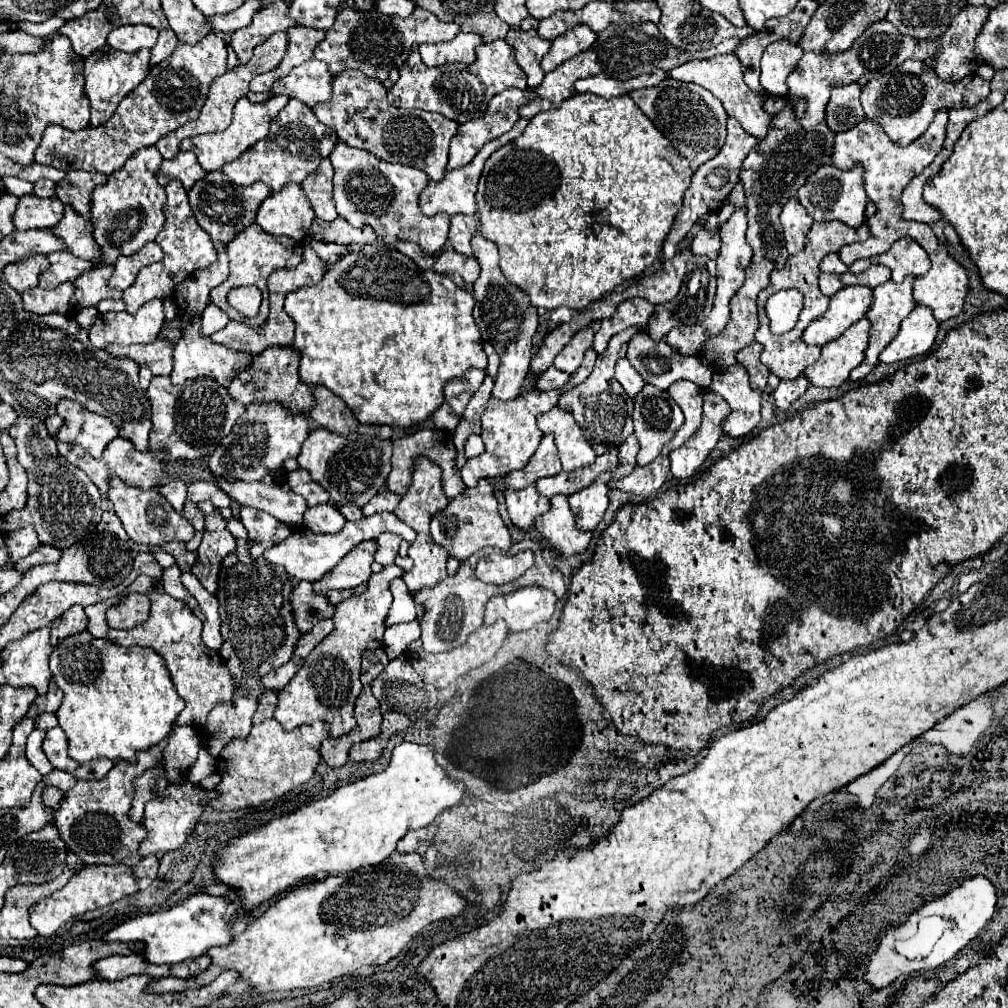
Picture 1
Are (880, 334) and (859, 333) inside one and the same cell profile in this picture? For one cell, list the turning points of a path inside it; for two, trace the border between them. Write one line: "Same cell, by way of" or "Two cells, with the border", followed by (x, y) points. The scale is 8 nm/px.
Two cells, with the border (850, 379), (850, 373), (863, 361), (866, 349), (868, 348), (868, 341), (870, 336), (870, 322), (864, 317)

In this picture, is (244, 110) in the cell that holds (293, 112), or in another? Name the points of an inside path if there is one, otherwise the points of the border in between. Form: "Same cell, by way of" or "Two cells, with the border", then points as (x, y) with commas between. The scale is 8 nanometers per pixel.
Two cells, with the border (221, 171), (225, 164), (236, 160), (253, 144), (265, 139), (265, 136), (269, 133), (271, 122), (289, 103), (290, 99)

